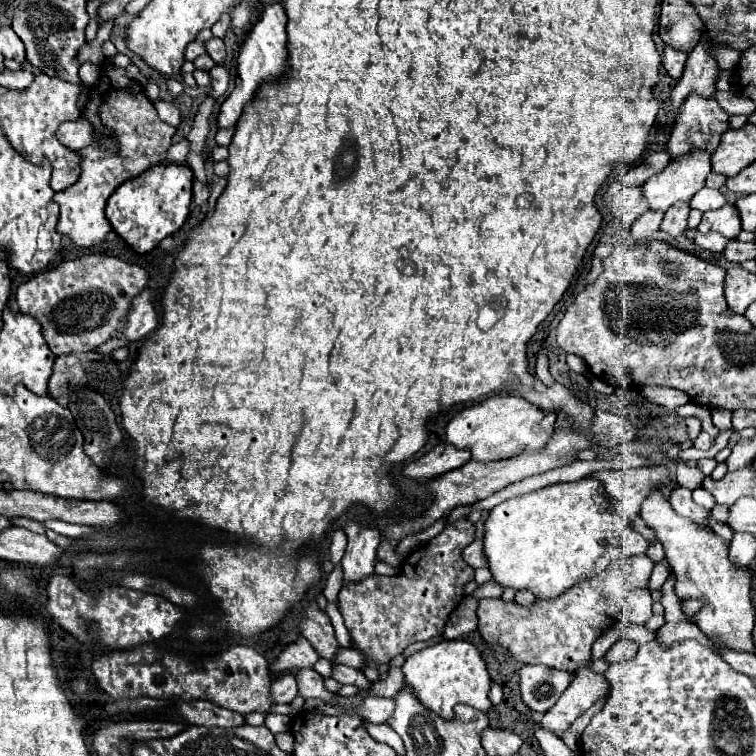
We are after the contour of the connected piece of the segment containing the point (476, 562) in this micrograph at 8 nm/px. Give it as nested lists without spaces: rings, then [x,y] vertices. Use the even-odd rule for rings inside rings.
[[[475,540],[473,544],[469,544],[465,550],[463,550],[463,558],[469,566],[473,568],[487,568],[487,556],[483,552],[483,542],[481,540]]]

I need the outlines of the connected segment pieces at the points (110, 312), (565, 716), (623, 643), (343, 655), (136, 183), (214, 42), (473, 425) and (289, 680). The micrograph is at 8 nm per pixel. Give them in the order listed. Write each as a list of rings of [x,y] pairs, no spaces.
[[[81,256],[31,276],[17,288],[21,312],[35,316],[43,328],[43,338],[55,356],[71,352],[89,352],[107,342],[115,330],[125,324],[131,300],[147,286],[149,274],[135,264],[113,256]]]
[[[581,668],[557,704],[543,714],[541,726],[555,734],[563,734],[585,710],[589,710],[599,698],[607,696],[607,692],[609,682],[603,674],[597,674],[591,668]]]
[[[619,638],[619,640],[609,648],[605,660],[607,660],[609,664],[621,662],[621,660],[629,660],[629,658],[633,658],[633,656],[637,654],[637,648],[639,648],[639,646],[637,646],[635,642],[631,642],[631,640],[627,640],[627,638]]]
[[[339,648],[337,660],[339,660],[339,664],[351,666],[351,668],[355,668],[355,670],[359,670],[359,668],[365,666],[365,656],[363,656],[359,650],[345,650],[345,648]]]
[[[157,164],[141,176],[121,184],[107,204],[107,220],[111,228],[137,252],[147,254],[163,238],[175,234],[189,216],[193,172],[179,164]]]
[[[211,38],[211,40],[207,40],[207,42],[205,42],[205,50],[207,50],[207,54],[209,54],[217,64],[223,62],[223,58],[225,58],[225,44],[223,44],[221,38]]]
[[[489,396],[485,398],[485,402],[473,404],[469,408],[463,408],[463,414],[455,416],[447,428],[445,428],[445,442],[457,446],[457,448],[469,448],[471,450],[471,458],[479,460],[479,462],[489,462],[489,460],[501,460],[501,458],[511,458],[517,456],[521,452],[527,450],[539,450],[547,444],[547,440],[553,434],[555,428],[555,412],[545,412],[537,406],[533,406],[531,402],[517,398],[517,396]]]
[[[287,674],[287,676],[281,676],[277,680],[273,680],[273,686],[271,686],[271,696],[273,700],[279,704],[287,704],[287,702],[293,702],[295,696],[297,696],[297,680],[293,674]]]

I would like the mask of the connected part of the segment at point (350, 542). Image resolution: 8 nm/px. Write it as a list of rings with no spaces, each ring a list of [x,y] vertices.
[[[353,520],[347,522],[345,534],[347,534],[347,548],[345,548],[345,556],[341,558],[343,586],[351,582],[359,582],[375,572],[373,570],[373,566],[377,564],[375,550],[381,542],[381,534],[377,530],[357,524]]]

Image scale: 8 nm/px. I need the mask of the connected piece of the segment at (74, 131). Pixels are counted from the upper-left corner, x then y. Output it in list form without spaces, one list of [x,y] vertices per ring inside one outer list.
[[[79,118],[73,122],[63,122],[57,130],[57,140],[71,150],[87,148],[93,142],[93,138],[95,138],[93,126],[85,118]]]

